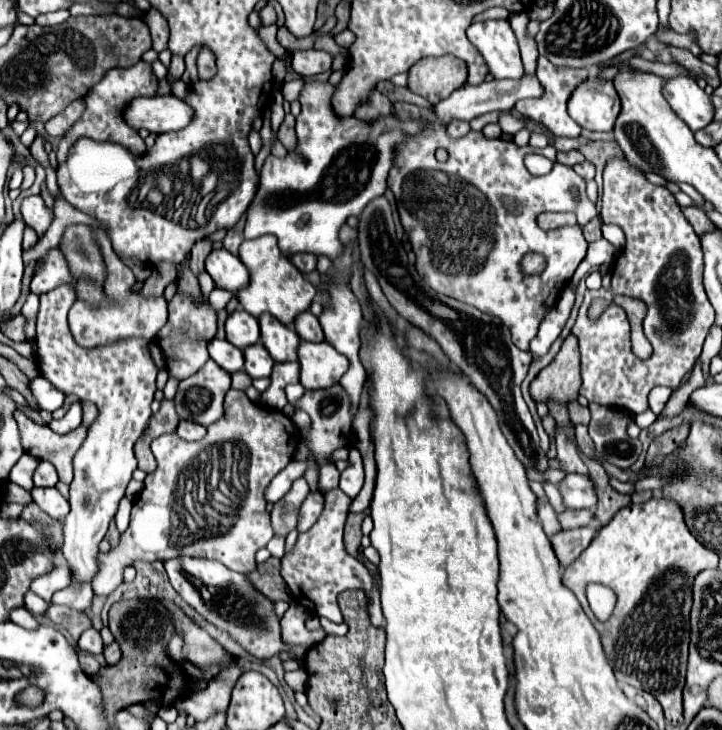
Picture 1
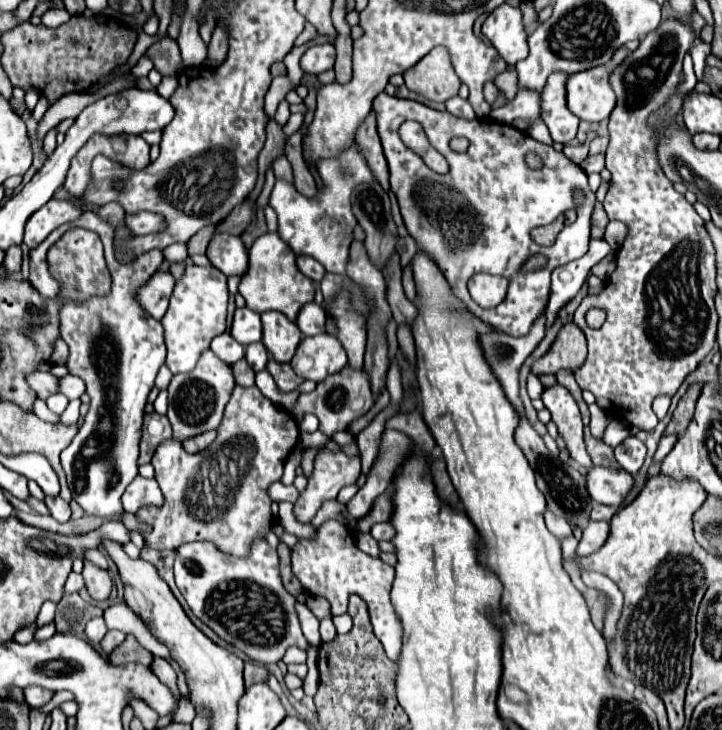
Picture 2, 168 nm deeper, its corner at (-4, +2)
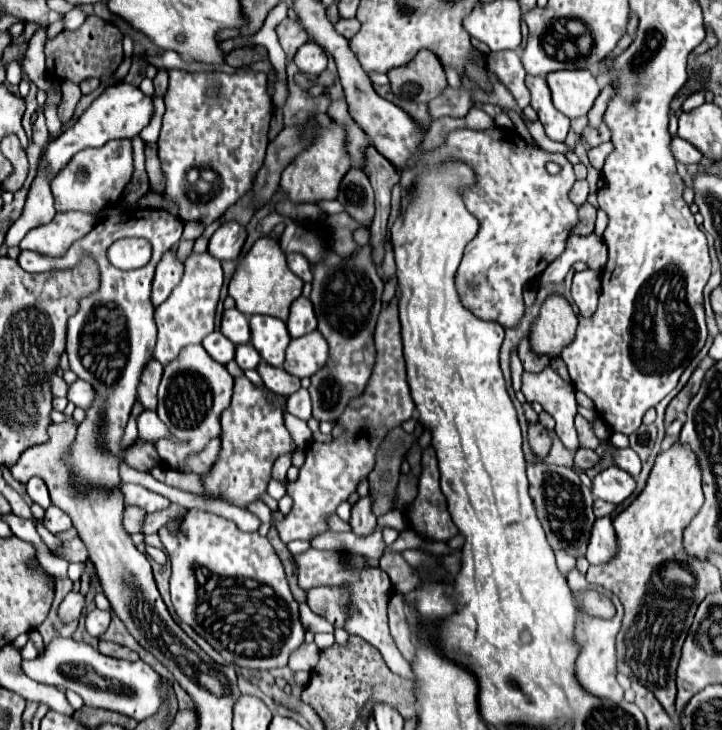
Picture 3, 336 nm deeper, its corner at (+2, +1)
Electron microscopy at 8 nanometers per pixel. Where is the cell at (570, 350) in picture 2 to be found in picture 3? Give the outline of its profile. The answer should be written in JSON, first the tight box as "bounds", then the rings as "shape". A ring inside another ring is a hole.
{"bounds":[531,292,577,358],"shape":[[[557,292],[549,294],[543,302],[539,316],[531,324],[531,348],[539,354],[555,358],[569,340],[573,340],[577,328],[577,316],[569,300]]]}

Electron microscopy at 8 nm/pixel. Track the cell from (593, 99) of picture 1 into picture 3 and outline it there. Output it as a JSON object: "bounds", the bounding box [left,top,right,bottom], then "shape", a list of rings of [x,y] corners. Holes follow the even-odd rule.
{"bounds":[545,70,601,118],"shape":[[[557,70],[545,76],[553,106],[567,118],[587,116],[601,88],[589,70]]]}

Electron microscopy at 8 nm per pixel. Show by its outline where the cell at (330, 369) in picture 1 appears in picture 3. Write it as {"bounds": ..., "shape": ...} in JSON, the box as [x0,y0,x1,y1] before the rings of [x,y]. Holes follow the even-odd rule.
{"bounds":[283,330,327,378],"shape":[[[313,330],[311,334],[291,340],[283,368],[297,378],[313,376],[313,372],[317,372],[317,368],[321,368],[327,362],[327,356],[327,340],[319,334],[319,330]]]}

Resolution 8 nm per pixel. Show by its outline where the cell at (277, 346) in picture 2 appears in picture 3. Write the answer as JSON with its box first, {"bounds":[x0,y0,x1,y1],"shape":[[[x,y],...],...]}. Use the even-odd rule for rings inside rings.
{"bounds":[251,316,289,366],"shape":[[[253,316],[251,324],[251,344],[271,366],[281,366],[285,362],[285,348],[289,346],[289,332],[283,320],[269,316]]]}

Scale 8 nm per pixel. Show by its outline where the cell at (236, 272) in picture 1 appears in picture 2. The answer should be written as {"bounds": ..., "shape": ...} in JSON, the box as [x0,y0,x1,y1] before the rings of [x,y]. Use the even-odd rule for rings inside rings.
{"bounds":[207,235,247,275],"shape":[[[215,235],[207,247],[207,257],[213,267],[223,275],[245,275],[247,271],[247,249],[243,247],[241,237],[233,235]]]}

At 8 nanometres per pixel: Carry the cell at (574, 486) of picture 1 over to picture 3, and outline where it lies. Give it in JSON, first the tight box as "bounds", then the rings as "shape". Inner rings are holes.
{"bounds":[591,466,635,504],"shape":[[[611,466],[595,476],[591,490],[601,500],[621,504],[635,492],[635,478],[629,472],[621,470],[619,466]]]}

